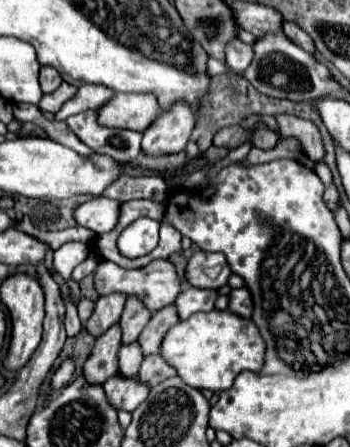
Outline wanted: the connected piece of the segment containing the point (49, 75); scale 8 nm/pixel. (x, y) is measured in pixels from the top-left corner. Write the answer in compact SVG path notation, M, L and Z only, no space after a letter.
M45 67L41 69L41 91L43 93L53 93L59 85L61 85L61 75L57 75L57 71L53 71L53 67Z

